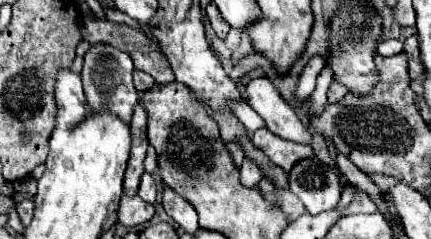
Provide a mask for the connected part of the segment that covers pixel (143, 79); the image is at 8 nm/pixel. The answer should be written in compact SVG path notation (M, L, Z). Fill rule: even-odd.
M135 70L135 74L133 74L133 82L135 82L139 92L147 92L147 90L151 90L157 84L149 74L143 74L139 70Z

